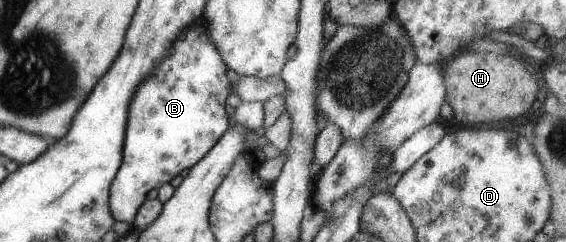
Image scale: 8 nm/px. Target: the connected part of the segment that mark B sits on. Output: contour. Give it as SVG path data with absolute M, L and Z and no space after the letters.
M199 20L178 36L172 43L168 56L137 87L128 104L121 164L108 188L108 210L115 221L131 224L149 190L158 189L169 183L181 170L190 169L225 132L229 118L224 102L230 93L230 82L227 81L225 70L225 63L208 39L203 21Z

